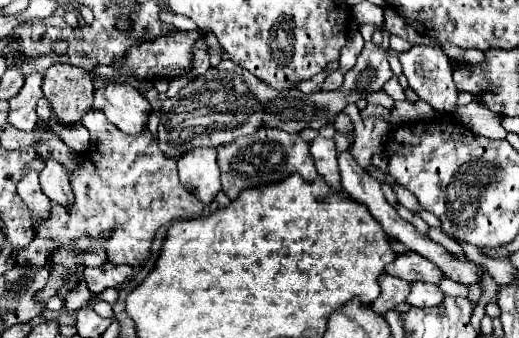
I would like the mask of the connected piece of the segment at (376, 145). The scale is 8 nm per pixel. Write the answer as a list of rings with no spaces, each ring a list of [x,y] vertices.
[[[349,104],[340,113],[347,114],[355,122],[355,140],[349,148],[351,156],[357,160],[357,164],[367,172],[371,168],[371,156],[383,151],[386,142],[389,141],[389,128],[385,120],[381,118],[363,118],[355,104]]]

